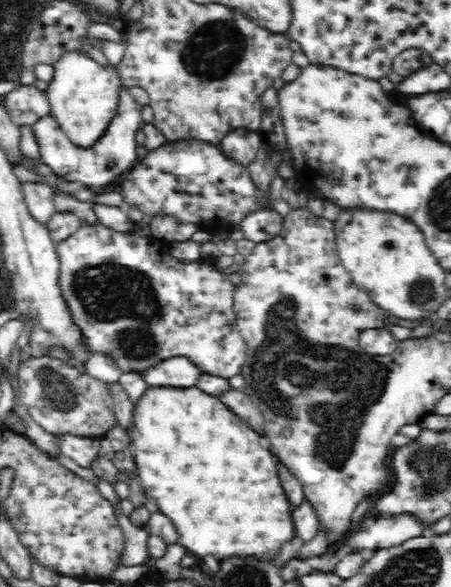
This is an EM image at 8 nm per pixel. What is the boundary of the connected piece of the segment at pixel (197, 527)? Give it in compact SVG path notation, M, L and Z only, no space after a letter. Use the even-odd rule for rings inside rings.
M186 387L180 389L148 389L146 395L142 396L133 414L134 429L131 431L131 450L134 473L140 478L142 490L146 496L152 497L157 503L157 510L167 515L172 521L177 531L177 542L182 544L189 554L194 555L199 561L202 557L214 555L218 561L230 559L230 557L256 557L260 561L274 559L284 545L288 545L296 537L296 527L292 521L292 505L284 493L284 487L278 477L276 469L276 455L272 455L268 449L264 449L258 441L256 431L246 427L246 423L240 421L238 415L234 415L226 405L222 405L216 395L210 395L199 391L196 387Z

